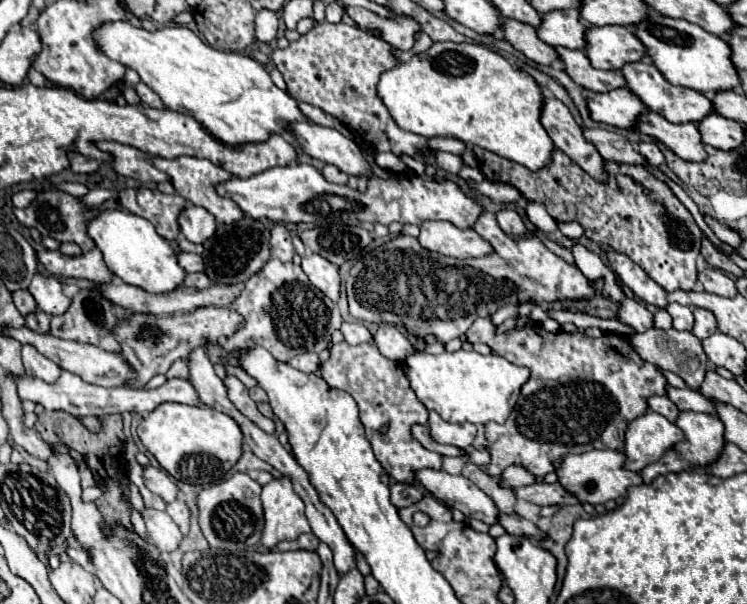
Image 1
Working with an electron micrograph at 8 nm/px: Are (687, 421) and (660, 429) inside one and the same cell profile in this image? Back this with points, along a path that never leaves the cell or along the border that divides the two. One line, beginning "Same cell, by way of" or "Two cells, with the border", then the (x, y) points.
Two cells, with the border (662, 457), (667, 450), (670, 450), (670, 447), (674, 446), (674, 443), (682, 442), (682, 430), (677, 425), (674, 425), (674, 422)

